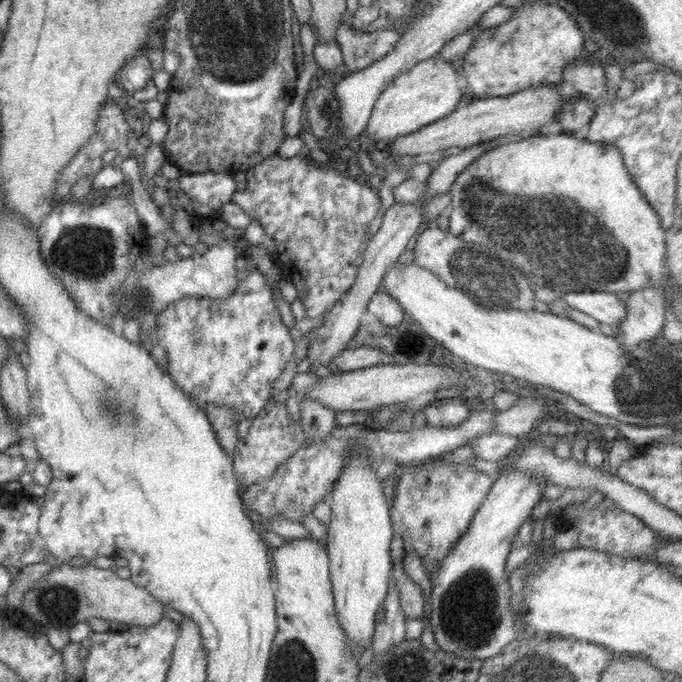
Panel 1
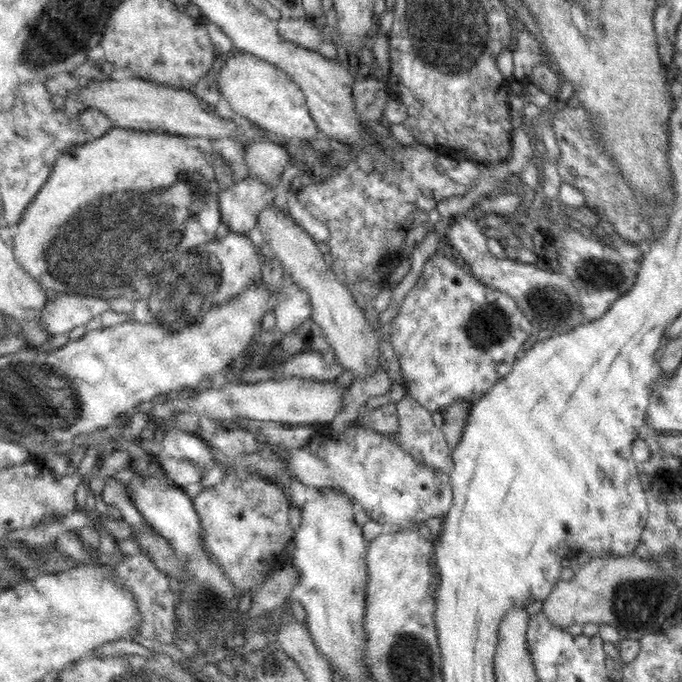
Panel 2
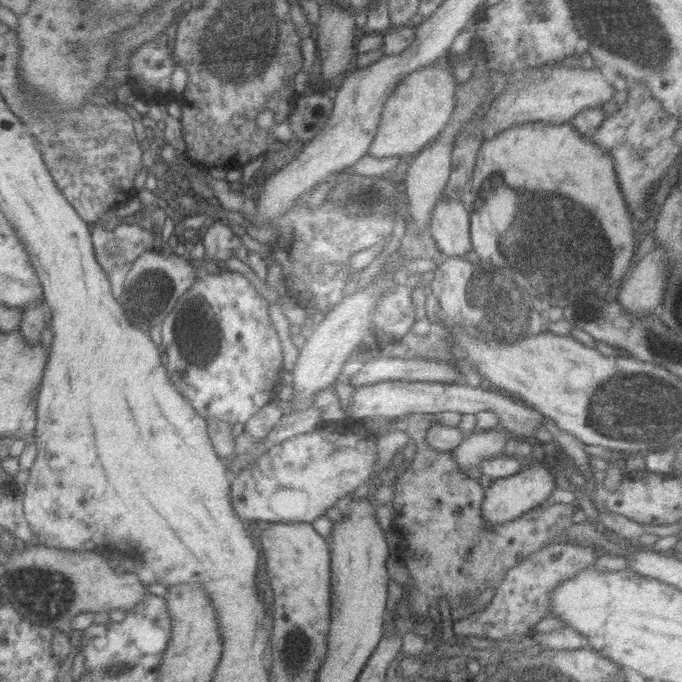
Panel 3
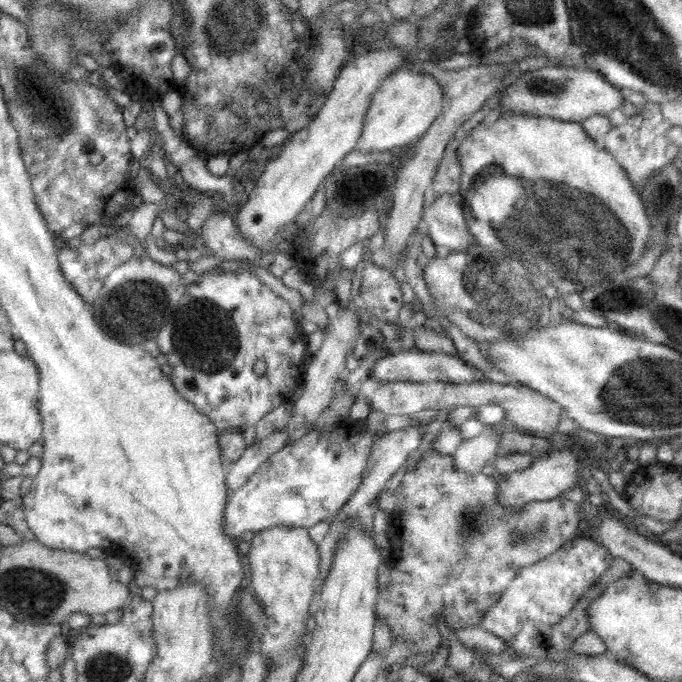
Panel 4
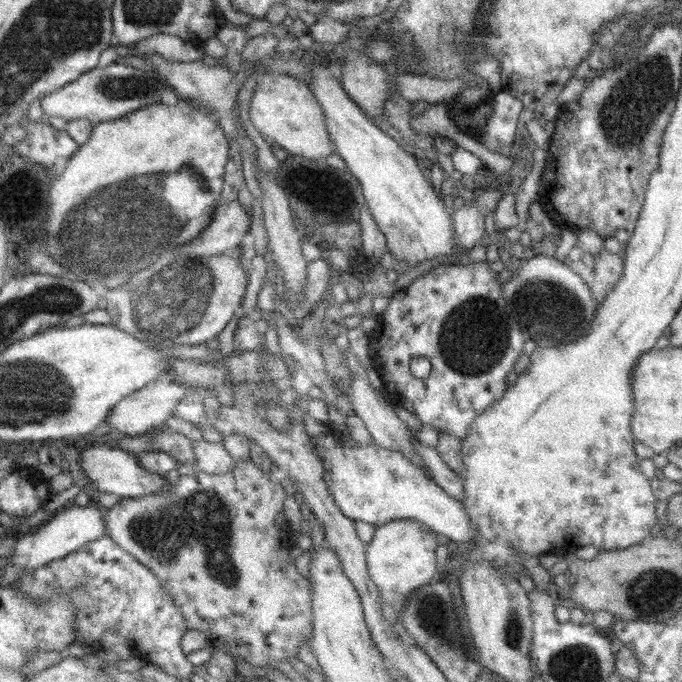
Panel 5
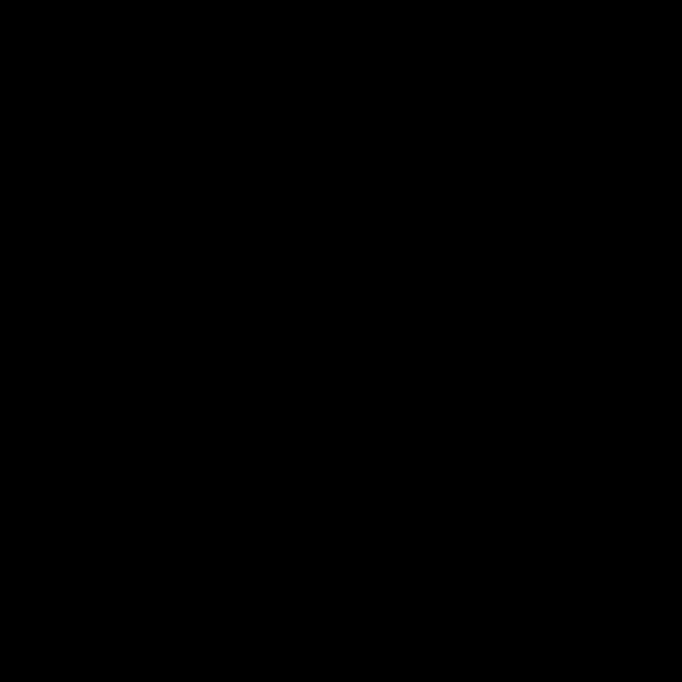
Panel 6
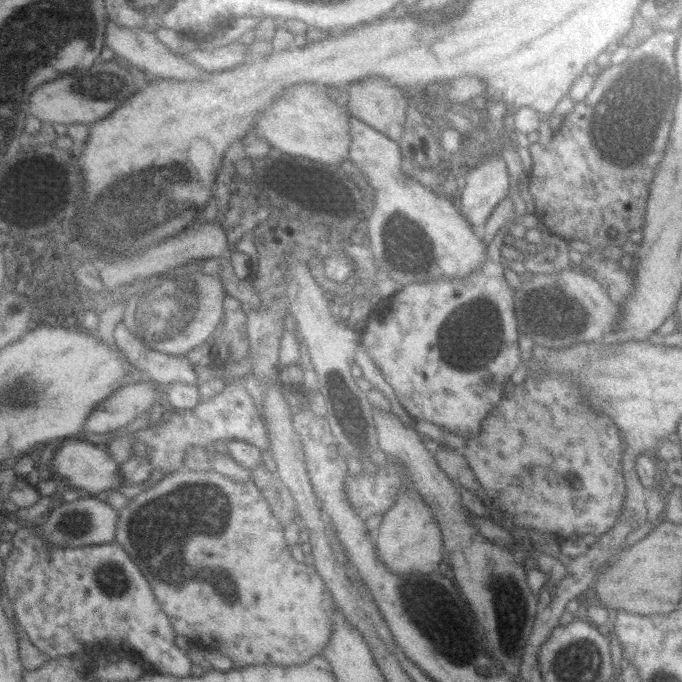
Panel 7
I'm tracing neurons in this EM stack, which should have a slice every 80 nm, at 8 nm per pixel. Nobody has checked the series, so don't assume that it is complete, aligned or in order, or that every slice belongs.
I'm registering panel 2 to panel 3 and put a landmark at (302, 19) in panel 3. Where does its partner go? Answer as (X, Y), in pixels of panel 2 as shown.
(388, 3)

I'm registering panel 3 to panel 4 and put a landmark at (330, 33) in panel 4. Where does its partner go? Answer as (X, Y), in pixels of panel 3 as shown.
(336, 45)

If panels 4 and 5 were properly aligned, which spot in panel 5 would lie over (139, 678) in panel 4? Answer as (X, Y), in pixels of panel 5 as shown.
(542, 678)

